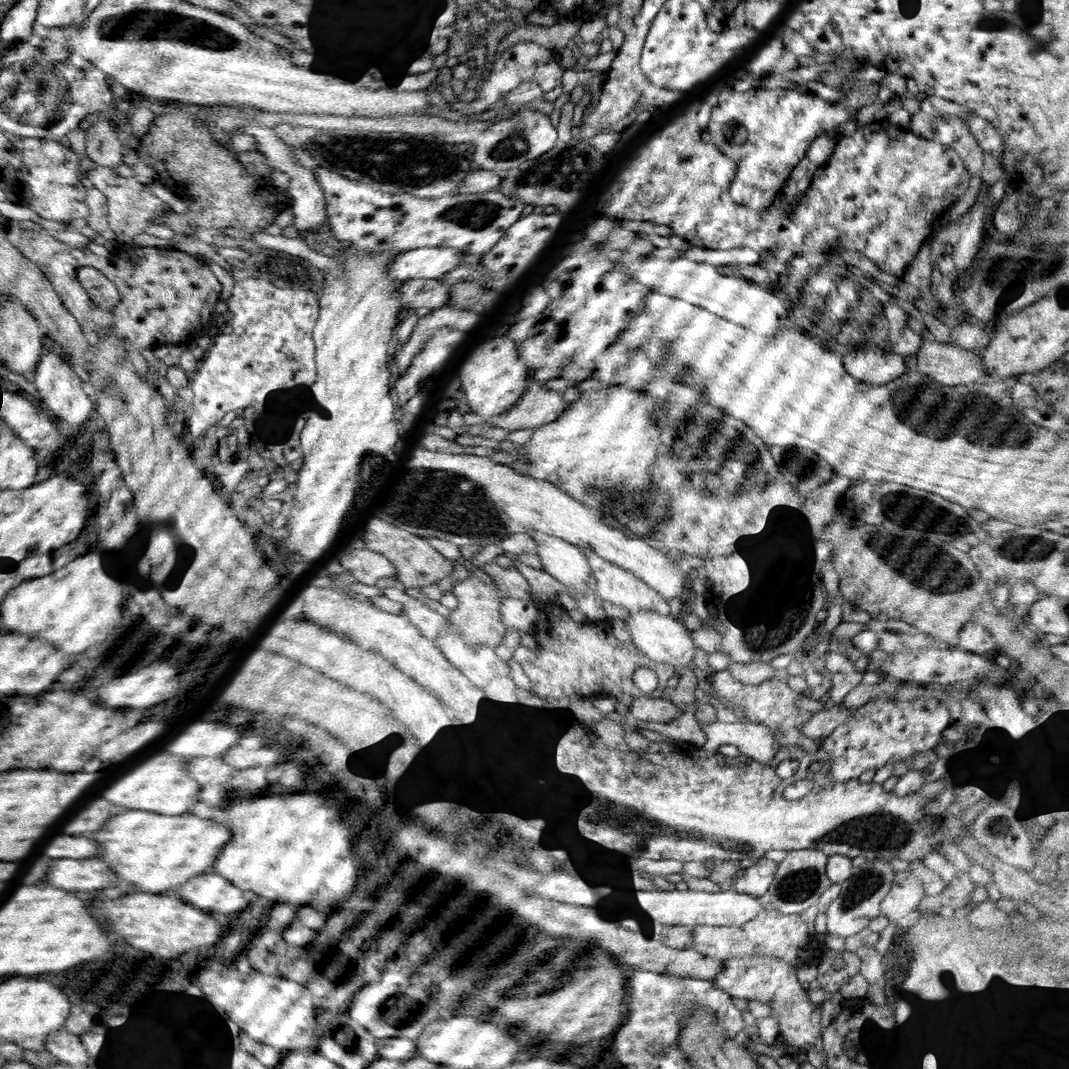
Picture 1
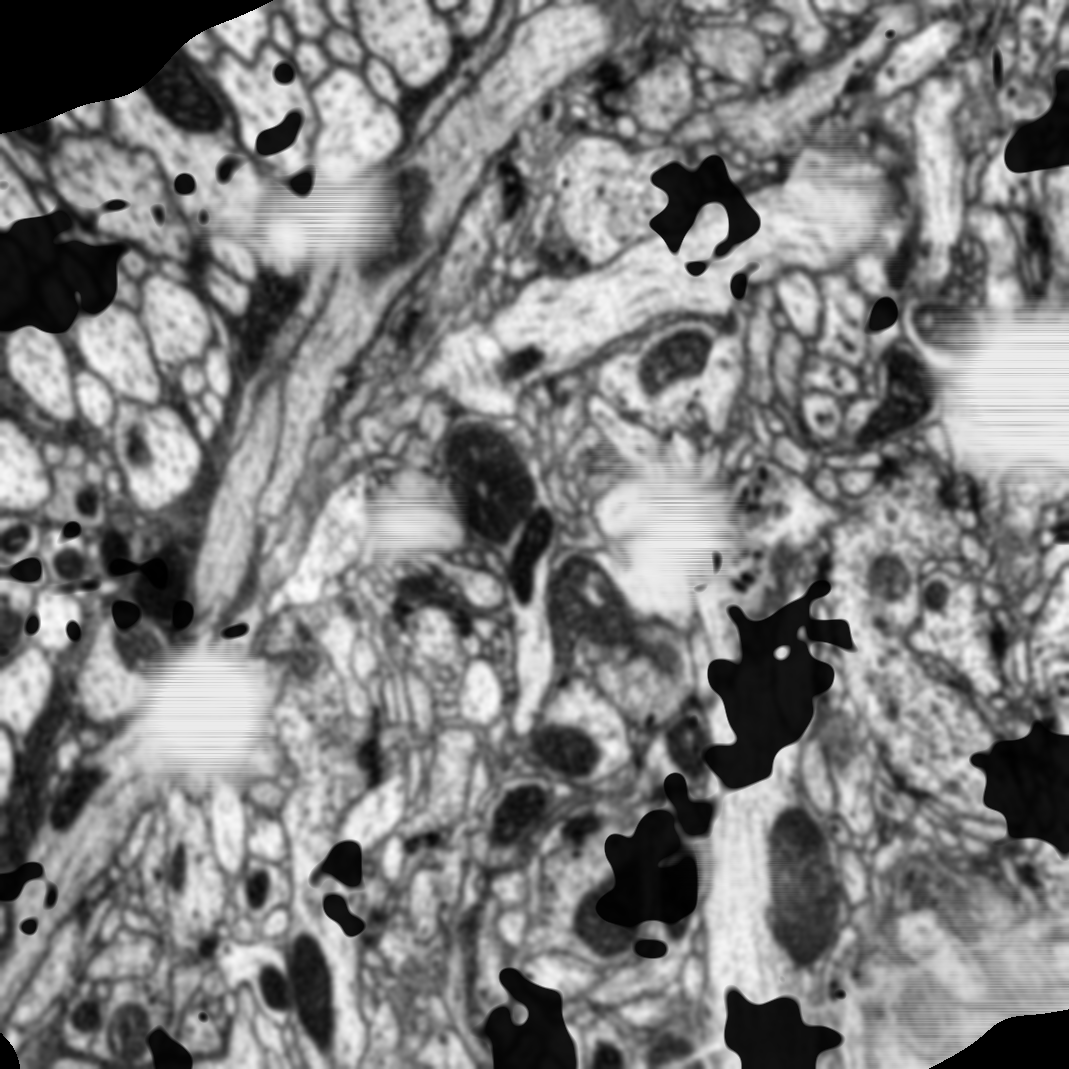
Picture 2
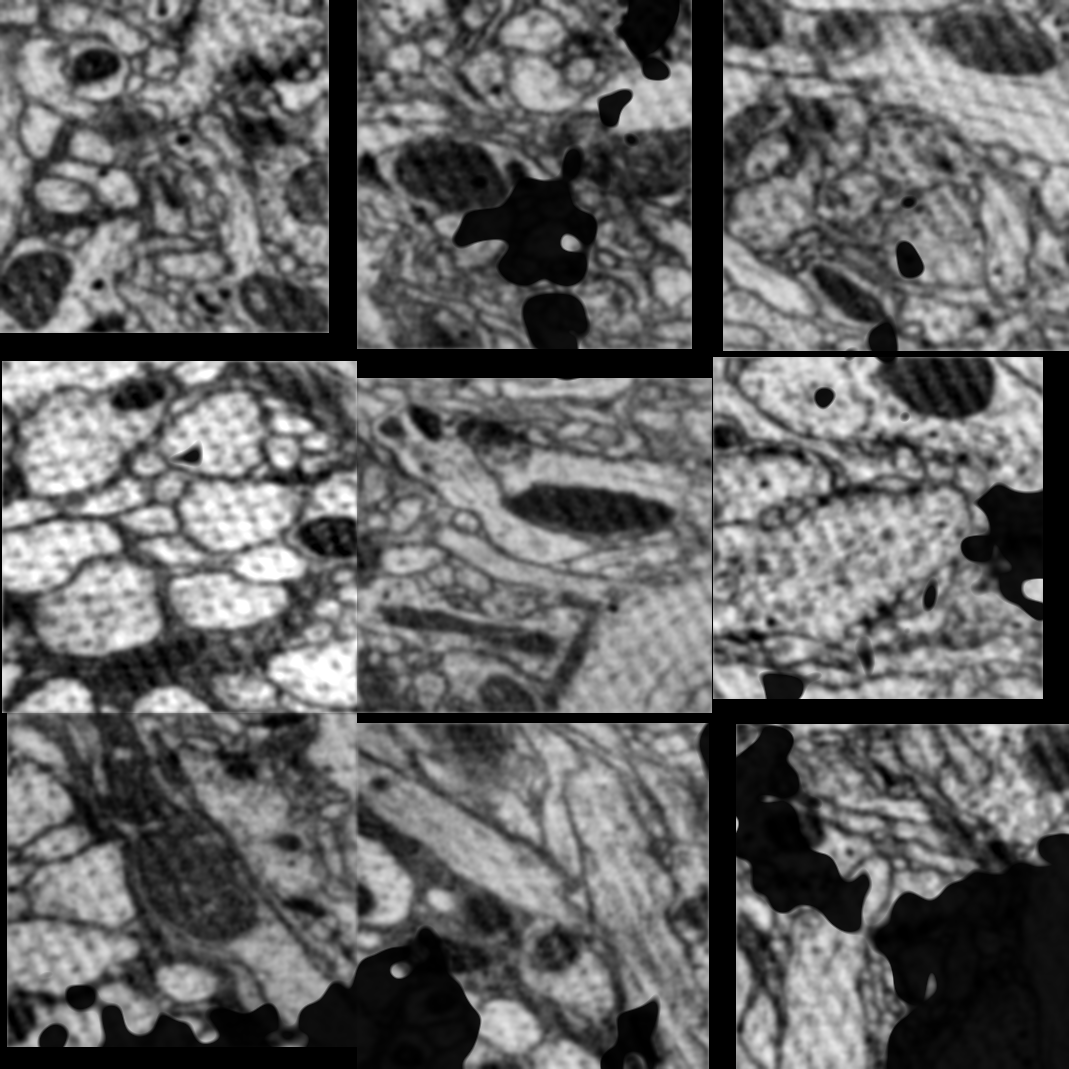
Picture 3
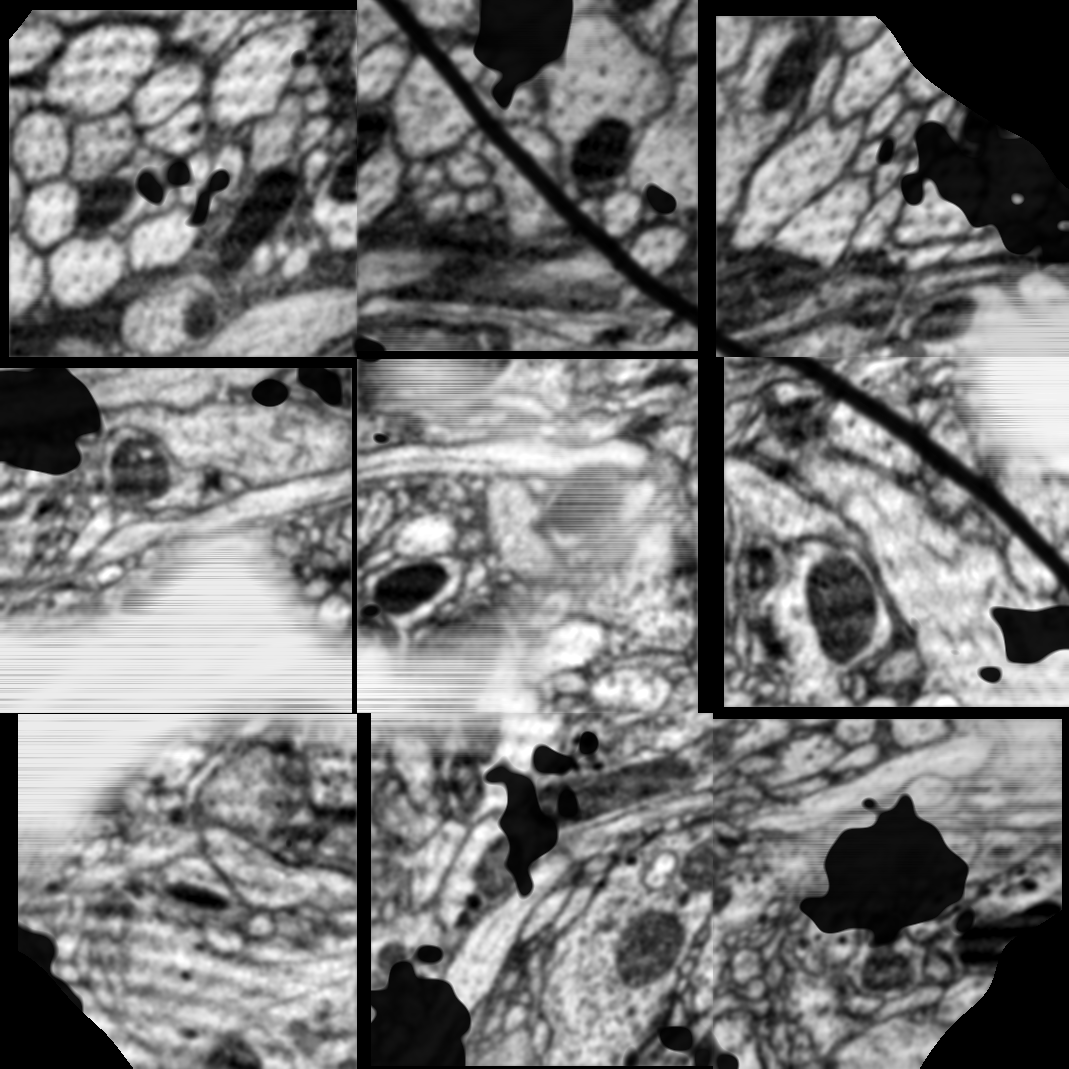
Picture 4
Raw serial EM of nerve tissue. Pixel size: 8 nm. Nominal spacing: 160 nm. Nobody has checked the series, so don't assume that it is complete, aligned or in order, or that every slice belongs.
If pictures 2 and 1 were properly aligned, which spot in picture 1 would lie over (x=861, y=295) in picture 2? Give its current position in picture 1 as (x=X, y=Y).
(x=469, y=202)

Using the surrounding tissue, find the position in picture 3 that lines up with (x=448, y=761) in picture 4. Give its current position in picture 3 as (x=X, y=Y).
(x=795, y=131)

